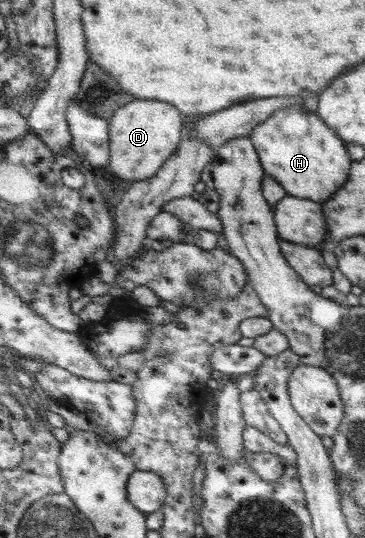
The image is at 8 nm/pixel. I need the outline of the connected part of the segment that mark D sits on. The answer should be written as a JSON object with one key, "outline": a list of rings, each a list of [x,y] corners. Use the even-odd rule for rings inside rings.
{"outline":[[[134,100],[118,108],[111,126],[111,164],[116,176],[127,182],[149,179],[160,172],[183,141],[184,117],[171,103]]]}

